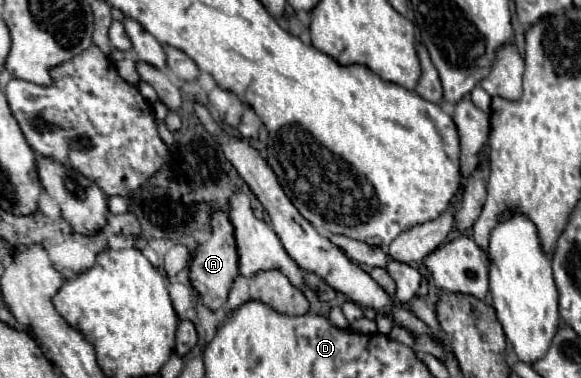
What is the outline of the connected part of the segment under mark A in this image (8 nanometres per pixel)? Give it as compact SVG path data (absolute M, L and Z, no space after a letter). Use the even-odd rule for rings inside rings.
M213 211L209 219L211 235L205 243L197 245L193 251L193 261L189 267L189 279L193 289L199 293L201 303L207 305L211 311L221 309L221 305L227 301L227 291L231 289L231 279L239 275L237 259L235 259L235 235L231 235L231 221L227 219L227 213Z

